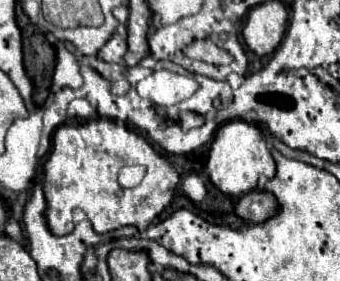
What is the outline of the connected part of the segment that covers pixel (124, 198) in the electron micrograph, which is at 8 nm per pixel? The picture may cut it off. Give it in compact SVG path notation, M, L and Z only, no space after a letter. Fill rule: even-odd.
M108 118L88 120L76 126L62 124L54 132L52 154L44 164L46 222L52 234L70 234L74 230L72 212L80 208L92 222L96 234L106 234L122 226L136 226L140 232L144 232L150 222L172 202L178 182L178 172L134 130L118 126ZM124 164L146 166L146 176L140 186L130 190L118 186L116 176Z

